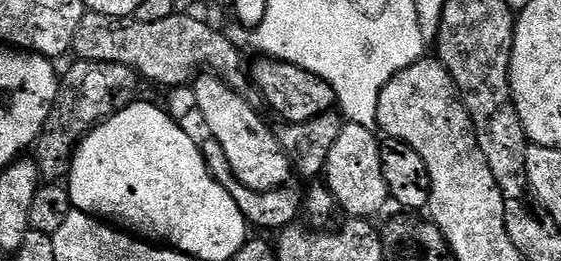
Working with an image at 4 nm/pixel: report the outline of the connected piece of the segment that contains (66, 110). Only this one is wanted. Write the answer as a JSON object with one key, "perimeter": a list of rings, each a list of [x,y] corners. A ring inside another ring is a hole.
{"perimeter":[[[82,60],[72,61],[72,66],[62,71],[59,95],[55,107],[45,120],[45,128],[39,133],[39,141],[33,147],[33,156],[39,165],[39,173],[47,180],[63,180],[71,173],[71,161],[79,143],[90,130],[107,118],[121,112],[136,101],[141,83],[140,74],[125,64],[97,62],[93,68]]]}

